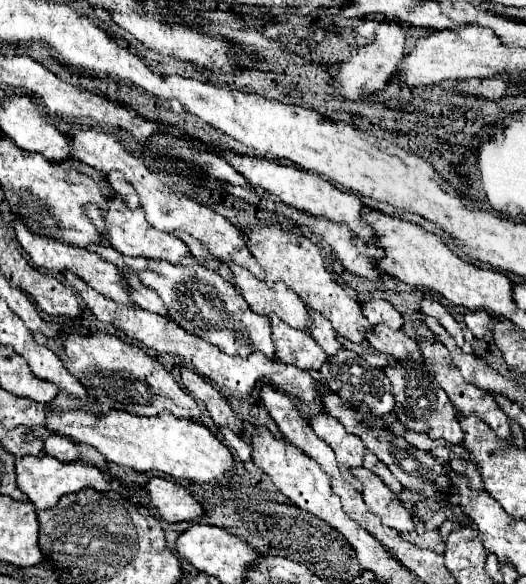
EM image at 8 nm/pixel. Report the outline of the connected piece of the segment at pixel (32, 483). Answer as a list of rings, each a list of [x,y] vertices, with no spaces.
[[[48,455],[16,459],[16,473],[18,473],[18,487],[28,495],[30,503],[34,503],[36,509],[50,509],[60,501],[62,495],[78,493],[78,491],[82,491],[86,487],[92,487],[94,491],[100,491],[100,493],[116,491],[116,489],[124,487],[124,483],[120,479],[106,475],[106,471],[102,471],[102,469],[98,469],[94,465],[80,463],[80,461],[62,463],[62,461],[52,459]]]

